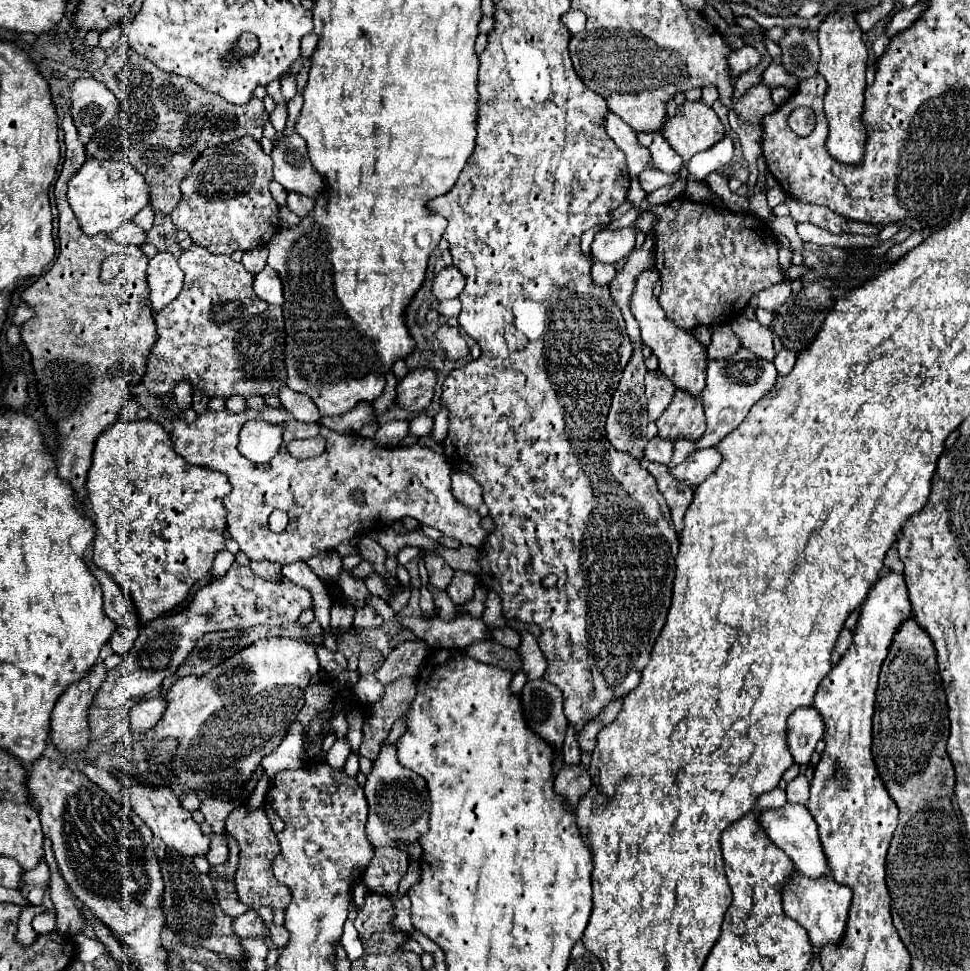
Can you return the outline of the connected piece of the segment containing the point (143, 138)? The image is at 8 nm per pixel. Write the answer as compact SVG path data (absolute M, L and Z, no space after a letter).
M121 47L109 55L105 65L95 71L93 77L115 93L121 109L103 131L93 135L87 153L95 159L129 161L151 185L153 211L163 215L169 215L179 203L179 183L207 147L231 143L245 135L259 141L263 125L269 121L263 101L257 97L247 105L231 105L187 77L161 71L151 61L131 51L131 47Z

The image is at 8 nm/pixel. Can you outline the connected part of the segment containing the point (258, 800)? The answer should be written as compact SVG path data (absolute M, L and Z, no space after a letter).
M264 772L264 775L259 779L256 788L247 800L247 803L245 803L245 807L247 807L247 809L260 808L264 802L268 787L269 778Z

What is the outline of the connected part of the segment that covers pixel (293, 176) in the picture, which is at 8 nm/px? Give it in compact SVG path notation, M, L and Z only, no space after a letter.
M293 133L277 143L271 151L271 159L275 163L273 177L287 191L295 191L295 193L307 195L311 199L319 197L325 183L323 183L321 175L315 173L315 169L309 161L309 155L307 155L305 141L297 133Z

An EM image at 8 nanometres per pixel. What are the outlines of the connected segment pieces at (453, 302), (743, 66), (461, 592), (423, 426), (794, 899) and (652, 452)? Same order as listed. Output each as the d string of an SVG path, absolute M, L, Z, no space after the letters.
M449 299L449 301L441 301L437 305L437 311L445 317L459 317L461 311L461 301L459 299Z
M743 45L741 49L733 51L729 55L729 71L731 71L731 79L737 79L741 73L753 69L757 63L761 61L761 55L749 47L749 45Z
M455 571L453 579L451 579L449 587L447 587L447 593L449 593L451 601L455 605L467 603L473 597L475 583L477 583L477 579L471 573L467 573L467 571Z
M421 413L411 421L411 435L425 437L425 435L431 435L431 431L433 431L433 417Z
M793 873L789 885L783 889L783 911L787 913L787 917L797 921L807 931L809 941L817 949L825 945L837 945L843 939L849 915L849 903L851 903L851 889L839 885L833 877L809 879L801 873L797 875Z
M653 437L645 445L645 459L650 462L668 464L673 457L673 443L661 437Z

